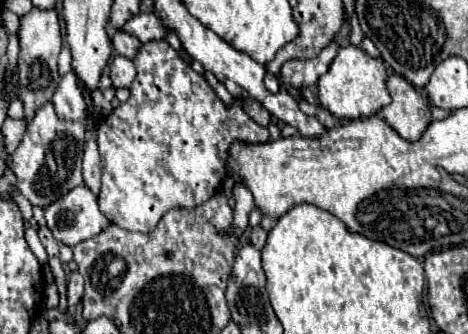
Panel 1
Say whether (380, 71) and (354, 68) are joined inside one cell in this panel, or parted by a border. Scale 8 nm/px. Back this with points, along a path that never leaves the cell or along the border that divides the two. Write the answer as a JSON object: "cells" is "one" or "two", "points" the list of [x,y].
{"cells":"one","points":[[367,69]]}

